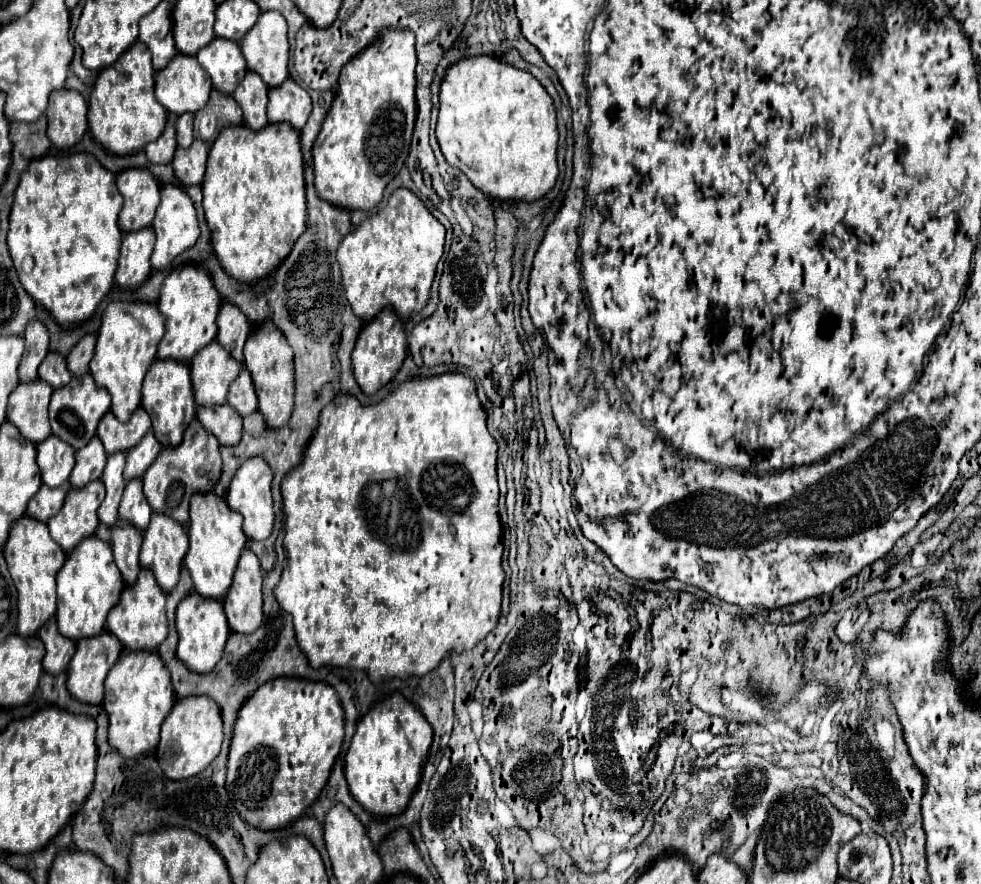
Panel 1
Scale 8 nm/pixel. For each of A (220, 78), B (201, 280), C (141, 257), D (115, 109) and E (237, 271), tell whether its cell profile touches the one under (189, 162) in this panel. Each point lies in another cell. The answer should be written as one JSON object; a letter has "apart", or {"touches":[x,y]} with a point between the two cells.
{"A":"apart","B":"apart","C":"apart","D":"apart","E":{"touches":[205,164]}}

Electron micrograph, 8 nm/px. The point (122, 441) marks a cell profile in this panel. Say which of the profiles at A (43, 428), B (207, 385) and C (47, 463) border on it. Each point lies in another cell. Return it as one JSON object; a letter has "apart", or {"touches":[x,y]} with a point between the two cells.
{"A":"apart","B":"apart","C":"apart"}

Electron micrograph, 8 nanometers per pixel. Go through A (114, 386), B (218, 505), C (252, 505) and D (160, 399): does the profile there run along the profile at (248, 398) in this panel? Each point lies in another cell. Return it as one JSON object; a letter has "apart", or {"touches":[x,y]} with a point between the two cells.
{"A":"apart","B":"apart","C":"apart","D":"apart"}

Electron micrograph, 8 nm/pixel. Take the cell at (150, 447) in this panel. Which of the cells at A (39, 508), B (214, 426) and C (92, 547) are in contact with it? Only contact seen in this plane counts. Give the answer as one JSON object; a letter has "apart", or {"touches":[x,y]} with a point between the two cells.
{"A":"apart","B":"apart","C":"apart"}

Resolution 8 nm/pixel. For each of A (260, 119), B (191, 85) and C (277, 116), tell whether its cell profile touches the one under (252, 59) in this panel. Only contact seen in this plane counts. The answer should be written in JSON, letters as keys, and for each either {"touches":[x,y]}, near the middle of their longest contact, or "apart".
{"A":{"touches":[260,77]},"B":"apart","C":{"touches":[280,84]}}

